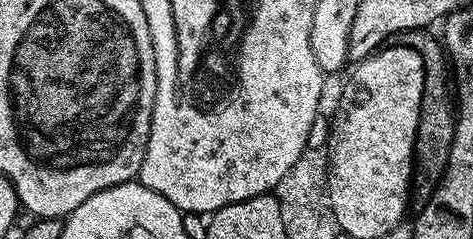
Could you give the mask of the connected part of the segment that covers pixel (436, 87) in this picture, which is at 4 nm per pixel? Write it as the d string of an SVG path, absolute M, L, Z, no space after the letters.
M412 28L396 35L399 44L418 50L421 63L424 64L424 90L420 101L420 121L417 124L414 156L419 176L422 175L430 180L430 183L437 182L446 169L457 121L454 97L450 86L449 60L441 40L432 34L430 29Z

